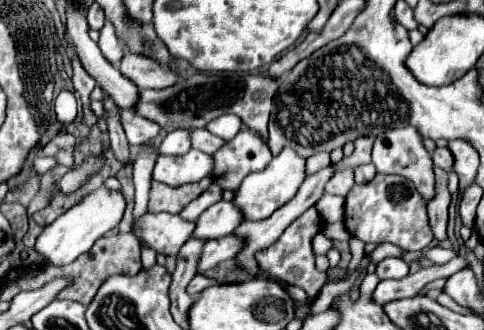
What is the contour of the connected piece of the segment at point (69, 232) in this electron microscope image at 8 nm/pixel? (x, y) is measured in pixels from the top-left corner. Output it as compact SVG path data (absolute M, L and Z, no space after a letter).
M101 187L101 189L93 191L91 195L83 197L81 203L77 203L67 213L57 217L51 225L47 225L35 241L35 251L41 253L51 265L57 265L57 267L69 265L79 255L87 253L101 235L105 235L109 229L113 229L121 221L123 211L125 211L125 199L123 199L121 191L111 191L107 187Z

